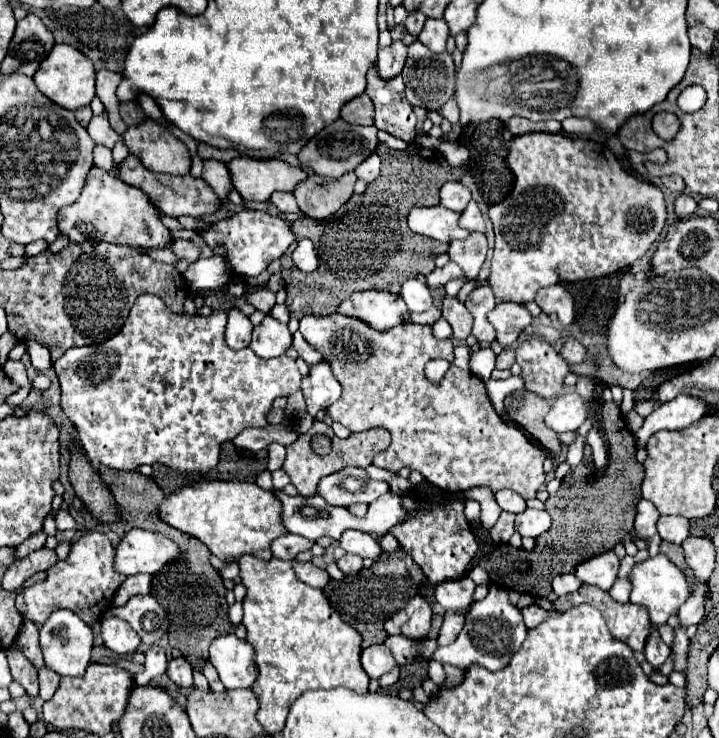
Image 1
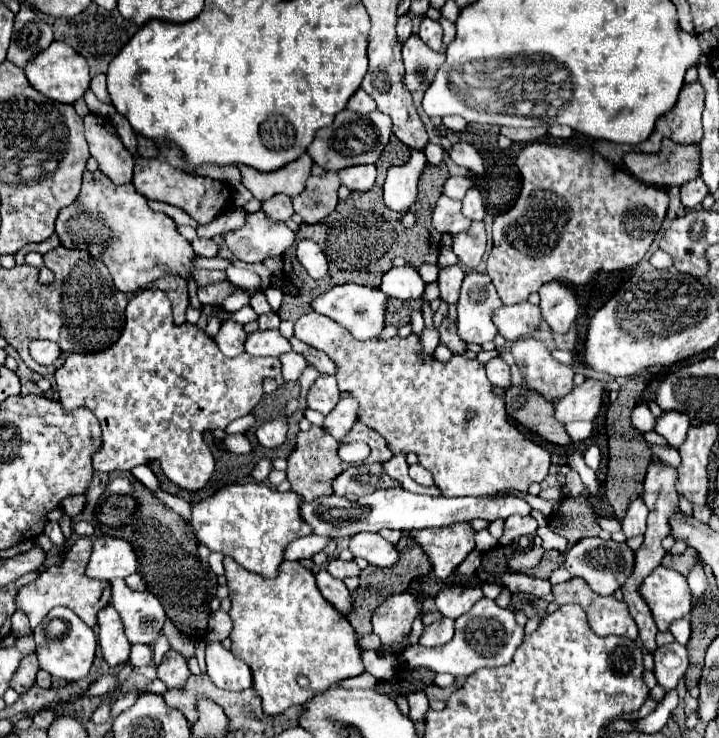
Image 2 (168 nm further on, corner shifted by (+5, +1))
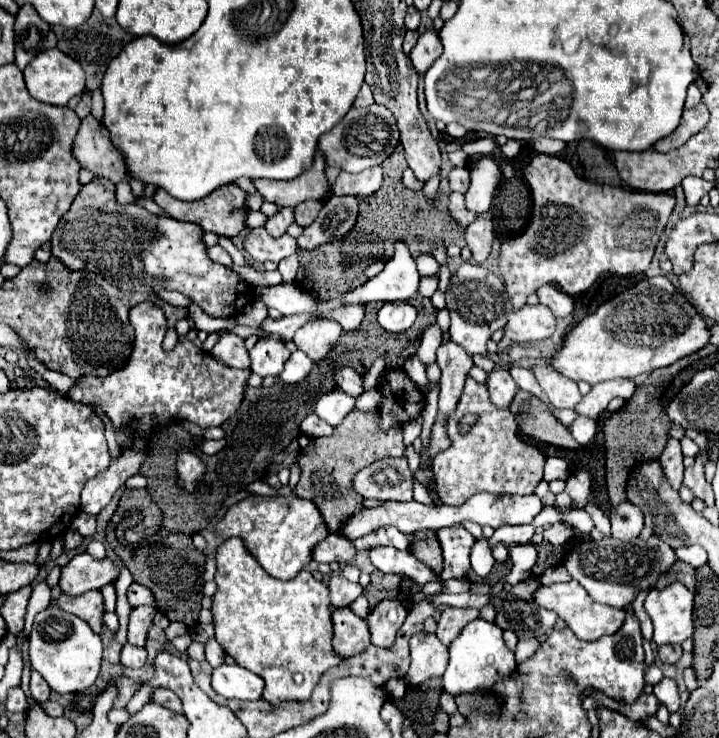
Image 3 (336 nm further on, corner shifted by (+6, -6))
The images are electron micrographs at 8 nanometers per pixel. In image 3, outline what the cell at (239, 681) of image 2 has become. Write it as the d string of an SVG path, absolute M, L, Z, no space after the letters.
M222 664L212 674L212 688L224 698L260 700L264 692L264 680L242 666Z

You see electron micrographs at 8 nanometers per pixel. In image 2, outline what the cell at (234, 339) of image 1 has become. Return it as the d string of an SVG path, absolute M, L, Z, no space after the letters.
M229 319L221 323L219 333L215 335L215 343L219 345L219 349L227 355L227 357L237 357L239 353L243 353L243 343L247 339L247 333L243 329L241 323Z

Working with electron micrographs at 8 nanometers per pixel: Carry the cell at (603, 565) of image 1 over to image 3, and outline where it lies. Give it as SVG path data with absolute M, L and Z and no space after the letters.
M604 536L602 540L576 544L566 554L564 566L568 568L570 576L580 582L596 602L624 608L626 604L634 602L640 590L650 590L660 576L668 574L676 560L678 558L674 554L674 548L670 548L660 536L650 536L648 540L634 538L630 542Z

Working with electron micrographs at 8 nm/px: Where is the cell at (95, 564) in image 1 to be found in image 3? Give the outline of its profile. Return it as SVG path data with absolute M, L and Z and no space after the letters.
M90 590L82 596L66 596L62 594L58 600L58 606L70 614L82 616L82 620L86 620L90 624L90 628L94 632L100 632L104 626L104 598L98 590Z

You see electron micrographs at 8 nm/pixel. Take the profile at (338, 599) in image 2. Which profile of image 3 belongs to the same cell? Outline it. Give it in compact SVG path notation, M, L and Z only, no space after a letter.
M350 608L332 610L334 622L334 652L340 658L356 656L370 646L368 624L358 618Z

